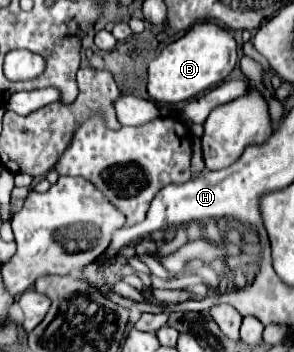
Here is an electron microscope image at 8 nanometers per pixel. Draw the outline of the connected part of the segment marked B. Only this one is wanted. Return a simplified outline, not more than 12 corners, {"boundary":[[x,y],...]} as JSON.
{"boundary":[[195,23],[149,65],[147,91],[179,103],[223,83],[233,35]]}

